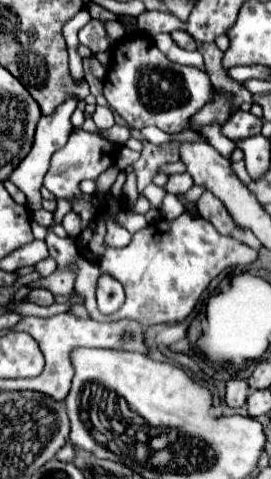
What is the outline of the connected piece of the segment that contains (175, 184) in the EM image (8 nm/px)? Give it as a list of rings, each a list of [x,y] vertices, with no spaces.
[[[183,172],[183,174],[173,174],[173,176],[169,176],[169,180],[167,180],[167,184],[165,184],[163,188],[165,188],[167,194],[179,196],[179,194],[185,194],[185,192],[191,188],[191,184],[193,184],[193,182],[191,182],[189,174]]]

